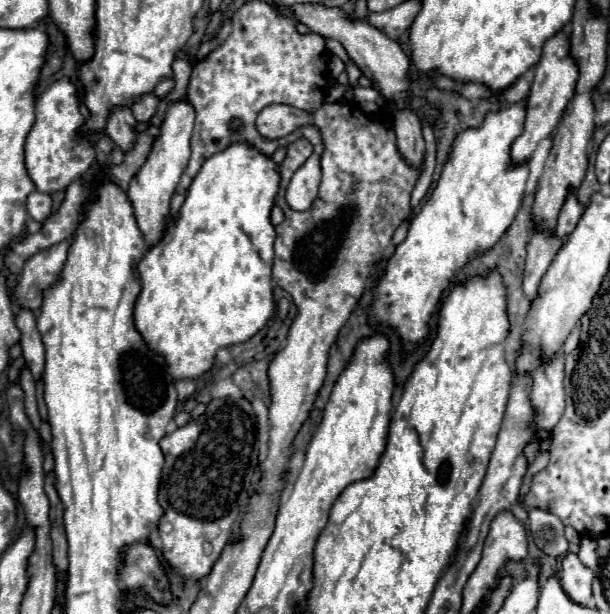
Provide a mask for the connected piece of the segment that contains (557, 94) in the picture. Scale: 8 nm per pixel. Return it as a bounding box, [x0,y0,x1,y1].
[510,32,578,164]

